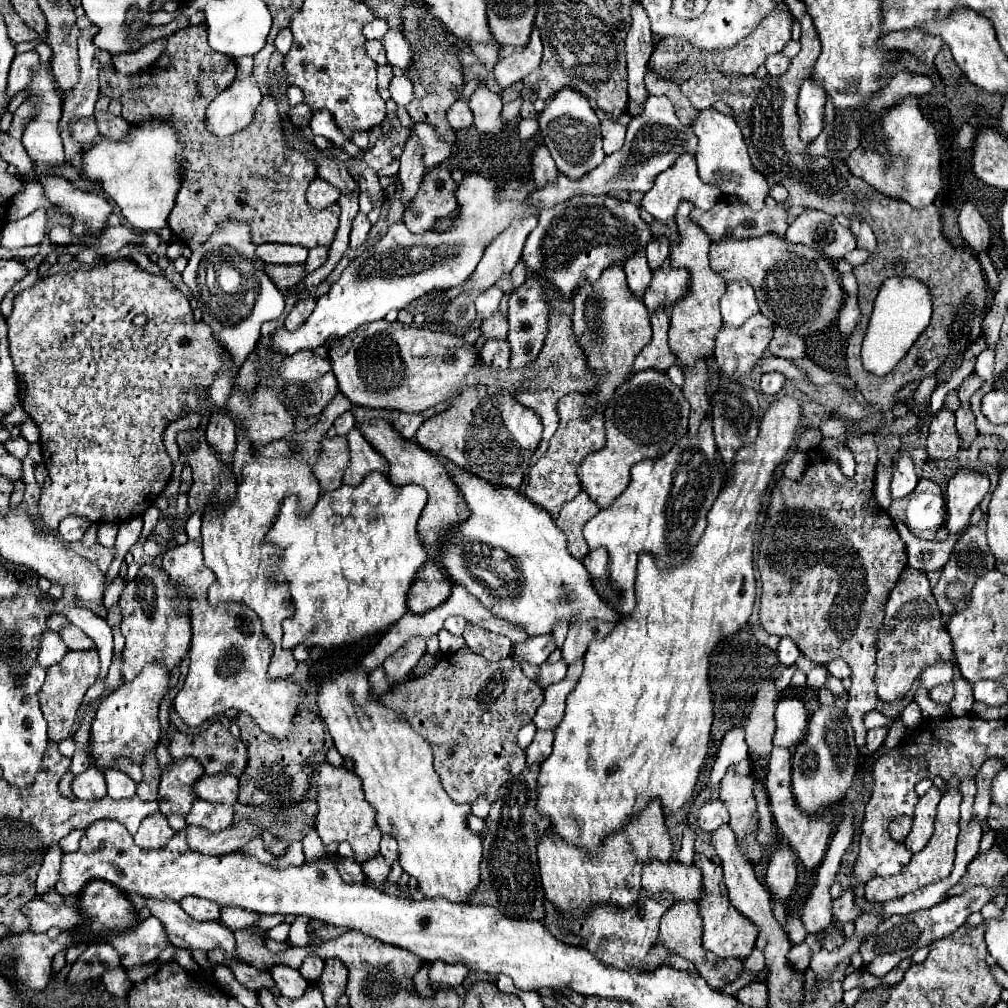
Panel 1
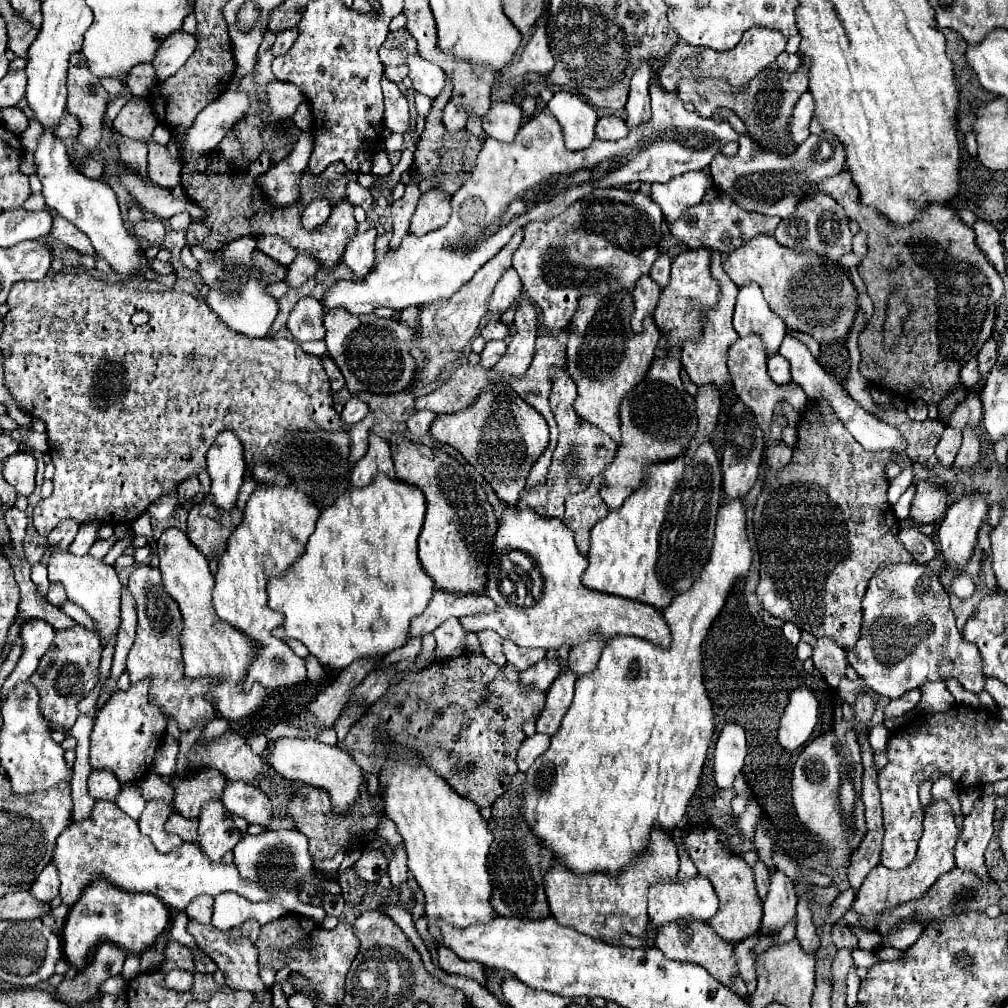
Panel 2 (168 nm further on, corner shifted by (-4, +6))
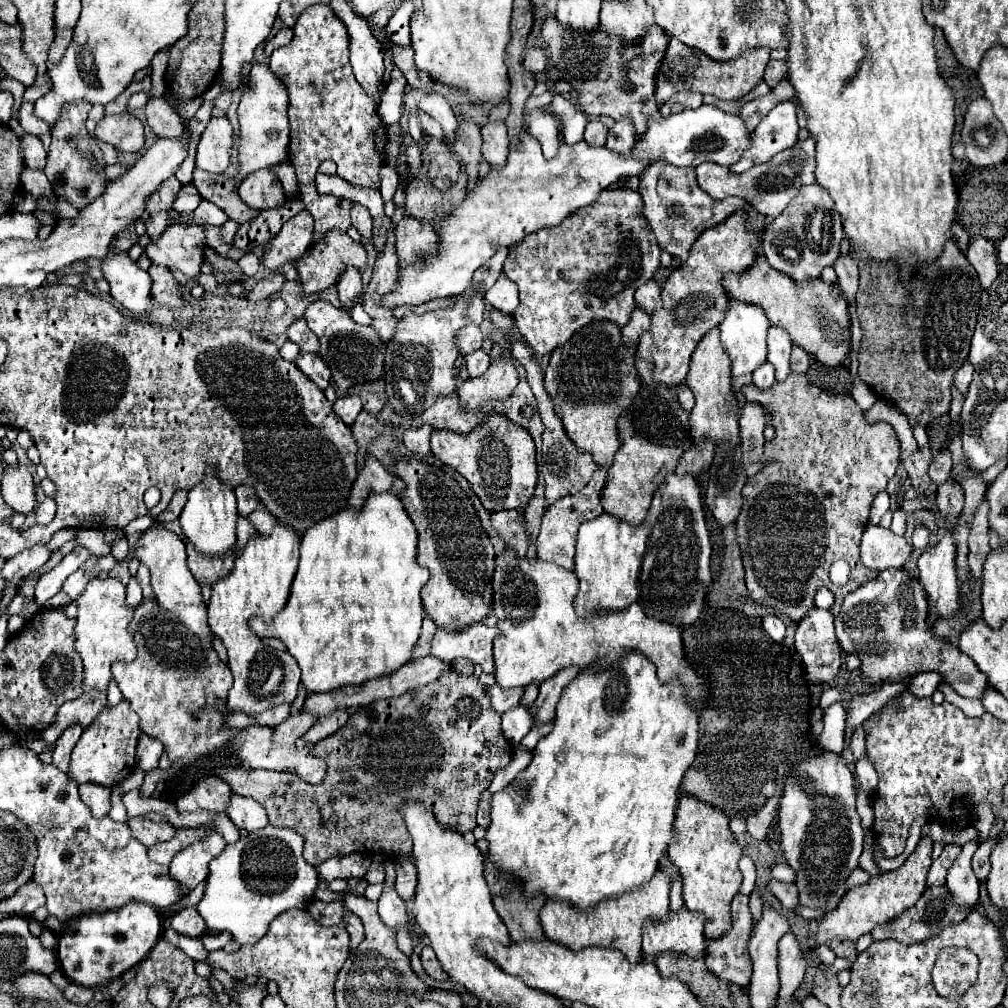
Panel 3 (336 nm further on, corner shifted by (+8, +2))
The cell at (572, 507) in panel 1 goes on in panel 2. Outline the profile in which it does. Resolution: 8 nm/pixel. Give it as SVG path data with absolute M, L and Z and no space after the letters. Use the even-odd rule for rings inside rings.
M595 476L583 492L571 494L565 500L563 524L575 532L575 544L583 556L589 550L589 530L597 520L601 520L609 512L605 502L599 498L601 482L603 478Z

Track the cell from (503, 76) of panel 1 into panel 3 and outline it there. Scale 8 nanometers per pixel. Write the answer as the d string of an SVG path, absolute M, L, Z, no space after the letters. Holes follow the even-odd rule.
M527 48L527 50L525 50L525 60L523 60L523 64L525 64L527 70L539 74L539 72L545 70L547 60L549 60L549 56L547 56L547 52L545 52L543 48Z

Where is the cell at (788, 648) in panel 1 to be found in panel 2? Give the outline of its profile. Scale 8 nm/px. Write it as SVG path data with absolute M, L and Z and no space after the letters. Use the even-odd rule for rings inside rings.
M785 622L785 624L783 624L783 634L785 634L785 638L787 638L793 646L797 646L799 640L801 640L799 628L797 628L795 624L791 624L791 622Z

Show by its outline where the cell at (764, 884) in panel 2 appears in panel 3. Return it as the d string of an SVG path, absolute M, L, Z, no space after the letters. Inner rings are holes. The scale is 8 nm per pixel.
M737 894L731 902L731 928L717 940L711 940L707 946L705 966L707 970L731 984L747 986L751 974L751 962L745 954L747 940L751 934L751 912L749 912L749 896Z

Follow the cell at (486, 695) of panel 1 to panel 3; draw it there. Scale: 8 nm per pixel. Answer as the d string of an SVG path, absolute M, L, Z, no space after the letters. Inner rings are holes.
M451 670L451 672L447 672L447 676L441 676L439 680L431 682L431 684L427 684L423 688L409 690L403 696L389 698L389 700L375 700L369 706L361 706L353 716L349 716L349 720L347 720L347 724L343 728L339 728L335 734L319 740L319 744L315 744L311 748L313 756L323 758L327 762L327 774L325 774L325 780L321 784L309 784L309 782L301 780L295 772L271 772L271 770L221 768L221 770L217 770L217 776L223 778L223 780L227 780L227 784L231 784L231 788L233 788L235 794L249 796L249 798L257 800L259 804L263 804L267 808L267 816L269 816L269 822L273 826L285 826L285 828L289 826L295 832L299 832L305 838L305 860L311 866L319 866L327 858L345 856L345 854L353 854L353 852L357 852L357 854L375 854L375 852L381 852L389 860L397 860L399 856L407 856L409 860L413 860L413 840L411 840L411 836L407 832L407 826L403 822L401 808L407 802L411 802L411 800L413 802L421 802L427 810L431 810L435 814L435 820L441 826L451 828L451 830L455 830L459 834L471 832L477 826L475 824L475 812L477 812L477 802L479 802L481 792L489 788L491 778L495 776L495 772L501 770L501 768L505 768L511 762L511 746L509 746L509 742L503 736L501 716L495 716L495 712L491 712L491 706L487 704L487 696L483 696L483 692L485 692L485 686L479 682L479 678L475 678L475 676L461 676L455 670Z

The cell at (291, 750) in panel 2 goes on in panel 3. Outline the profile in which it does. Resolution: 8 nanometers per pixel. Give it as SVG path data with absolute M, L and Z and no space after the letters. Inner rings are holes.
M143 600L135 610L131 632L137 644L137 660L131 664L113 664L113 680L131 704L131 710L139 714L141 732L157 738L173 764L191 766L199 758L229 748L249 768L277 772L291 770L311 784L323 782L327 772L325 762L309 756L309 746L303 750L297 750L295 746L275 748L271 744L273 730L267 726L249 726L243 730L225 726L227 712L219 710L219 706L227 702L227 692L233 686L231 670L221 662L215 648L207 648L205 652L199 638L185 632L185 626L181 626L175 612L161 610L155 600Z

